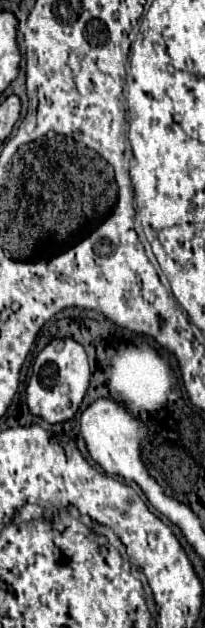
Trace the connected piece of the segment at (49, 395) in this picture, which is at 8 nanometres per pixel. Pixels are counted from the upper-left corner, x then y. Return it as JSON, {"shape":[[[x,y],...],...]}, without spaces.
{"shape":[[[67,338],[61,344],[57,342],[47,344],[35,358],[33,378],[29,380],[27,386],[29,412],[33,416],[43,418],[49,424],[61,424],[71,420],[83,402],[83,396],[89,388],[89,378],[91,378],[89,360],[79,342]]]}

